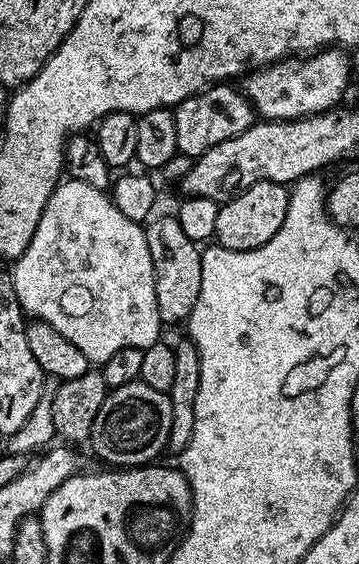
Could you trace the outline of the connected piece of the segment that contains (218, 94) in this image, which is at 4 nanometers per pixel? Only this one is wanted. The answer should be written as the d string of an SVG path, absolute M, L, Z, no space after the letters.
M231 83L214 84L203 92L196 92L182 103L175 105L172 117L178 137L178 153L193 158L206 154L210 146L218 146L218 142L226 142L242 130L246 130L254 122L254 109L248 97L239 87Z

